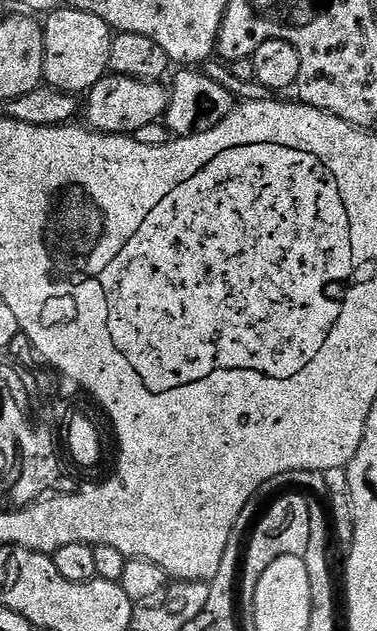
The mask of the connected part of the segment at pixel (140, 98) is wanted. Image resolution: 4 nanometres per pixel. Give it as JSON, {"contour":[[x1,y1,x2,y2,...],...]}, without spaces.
{"contour":[[107,74,84,97,84,123,95,132,108,136,124,136,140,130,142,126,158,123,164,115,166,103,167,88,164,83]]}

